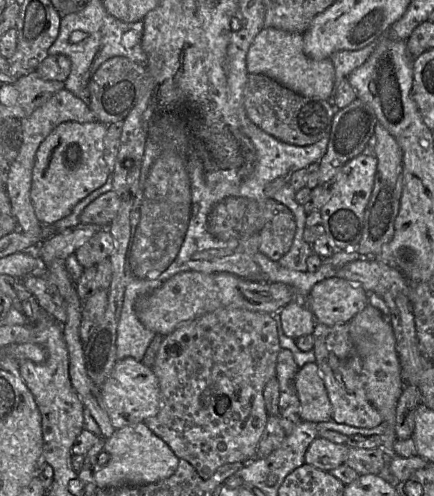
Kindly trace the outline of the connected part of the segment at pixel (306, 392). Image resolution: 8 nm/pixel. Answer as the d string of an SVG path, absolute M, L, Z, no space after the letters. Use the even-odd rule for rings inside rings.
M309 362L299 369L296 389L303 421L320 423L333 419L328 390L316 362Z

